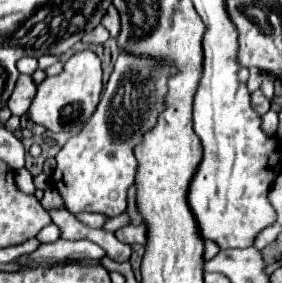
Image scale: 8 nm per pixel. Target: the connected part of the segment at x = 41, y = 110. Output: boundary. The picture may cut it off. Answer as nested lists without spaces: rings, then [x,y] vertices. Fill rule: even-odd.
[[[83,50],[71,56],[65,64],[65,70],[59,76],[45,78],[39,88],[37,96],[27,112],[27,118],[35,124],[47,128],[49,132],[73,132],[77,130],[85,120],[91,118],[95,112],[99,98],[101,98],[103,82],[101,82],[101,60],[95,52]]]

